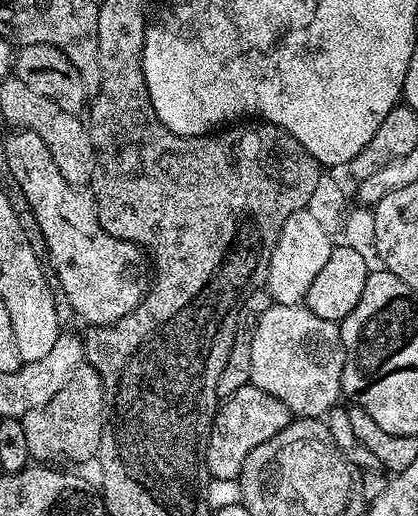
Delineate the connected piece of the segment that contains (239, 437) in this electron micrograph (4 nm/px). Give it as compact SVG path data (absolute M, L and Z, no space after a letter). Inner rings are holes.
M251 384L238 388L238 392L234 392L230 398L223 399L217 409L216 421L212 427L212 434L208 437L206 448L209 475L222 478L239 475L243 458L250 456L250 452L254 452L254 448L258 448L260 442L274 436L277 430L286 428L293 418L293 414L284 404L274 396L262 392L262 388ZM256 410L264 410L264 418L256 414ZM263 422L264 430L259 430L256 426L262 425Z

